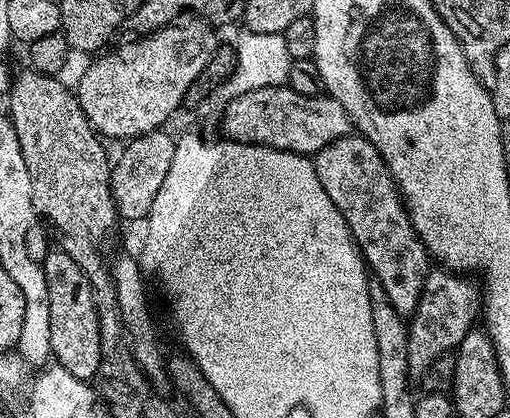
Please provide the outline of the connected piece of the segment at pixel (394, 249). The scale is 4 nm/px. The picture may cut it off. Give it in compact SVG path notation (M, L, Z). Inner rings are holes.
M351 132L347 137L327 144L318 154L312 155L311 161L315 168L315 176L319 176L319 184L323 184L327 196L331 196L343 220L347 220L347 228L353 233L353 241L357 243L372 277L383 286L387 300L400 315L412 315L413 309L421 299L423 284L431 269L431 259L415 232L413 221L409 219L409 211L406 210L401 197L401 191L397 189L397 184L393 181L383 156L368 140L356 132Z

